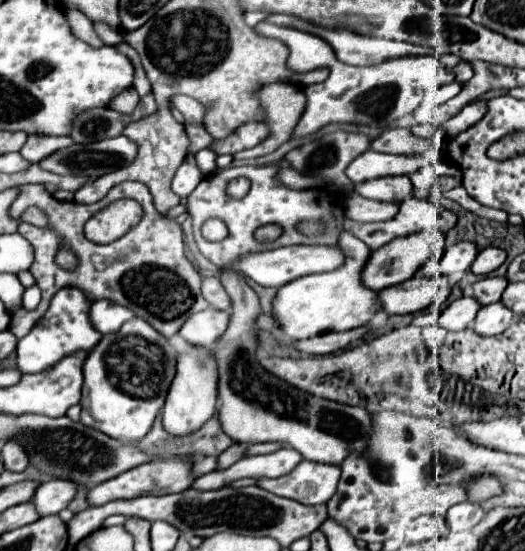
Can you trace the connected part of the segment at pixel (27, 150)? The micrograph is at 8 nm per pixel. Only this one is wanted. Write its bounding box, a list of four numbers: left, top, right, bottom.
[20,134,74,164]

